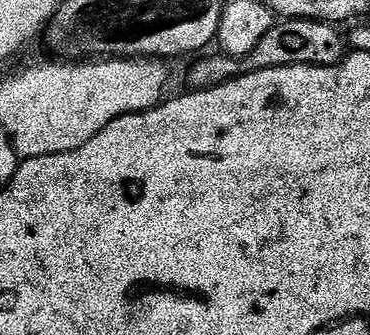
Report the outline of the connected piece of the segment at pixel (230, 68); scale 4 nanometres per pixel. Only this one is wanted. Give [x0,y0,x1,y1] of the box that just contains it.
[190,19,345,89]

